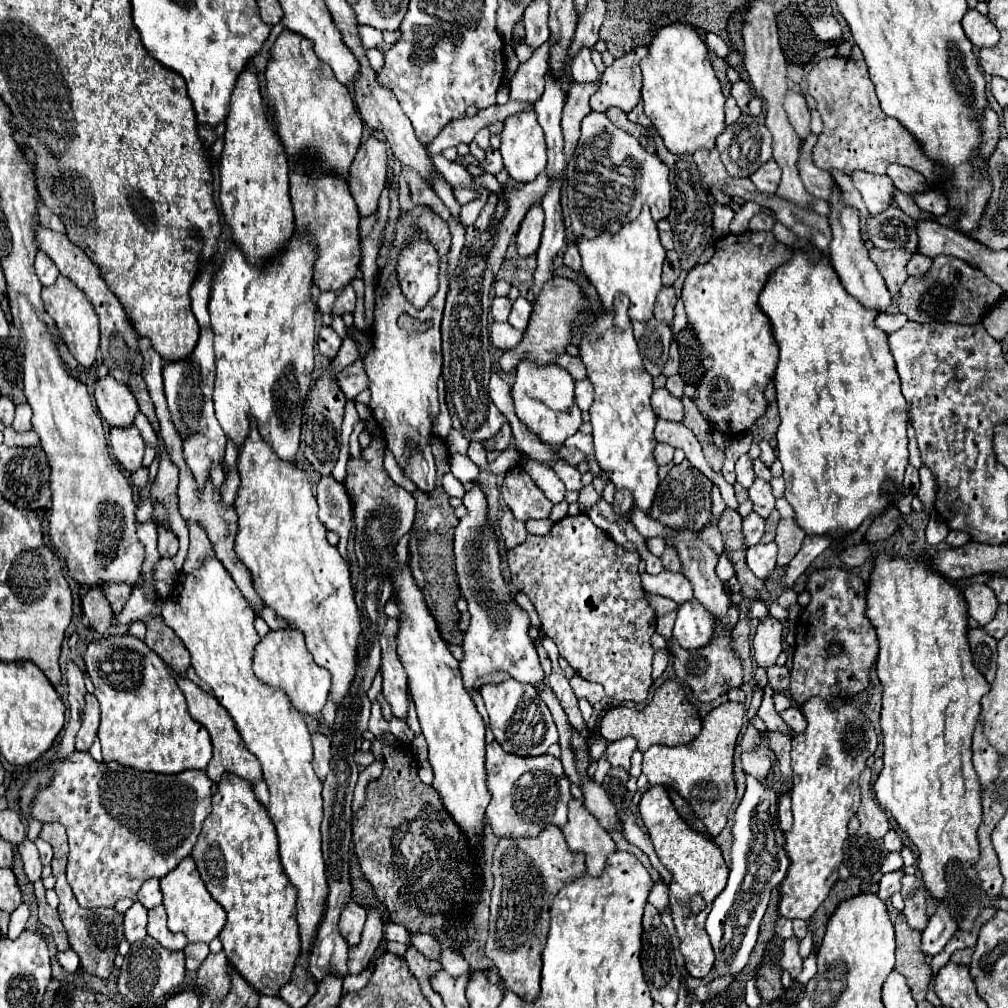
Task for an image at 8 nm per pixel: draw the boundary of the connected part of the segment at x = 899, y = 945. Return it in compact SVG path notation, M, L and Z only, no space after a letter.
M898 914L894 928L896 928L896 970L906 978L914 1000L924 1002L932 980L932 968L926 964L926 956L920 950L920 932L910 930L902 914Z

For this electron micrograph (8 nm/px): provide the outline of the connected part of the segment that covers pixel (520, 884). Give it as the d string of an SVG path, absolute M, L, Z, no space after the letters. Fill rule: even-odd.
M558 826L544 828L536 838L504 836L498 840L492 856L492 902L490 902L490 932L486 956L494 962L506 988L522 1000L538 996L542 948L550 928L550 904L558 890L582 876L586 870L582 852L572 852Z

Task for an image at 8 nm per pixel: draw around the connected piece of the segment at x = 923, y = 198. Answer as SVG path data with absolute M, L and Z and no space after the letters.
M930 188L928 192L924 192L924 194L920 194L920 196L914 196L914 202L922 208L922 210L926 210L926 212L930 212L930 214L934 214L934 216L942 216L942 214L946 214L948 212L948 198L946 198L946 194L942 192L942 190L934 190L934 188Z

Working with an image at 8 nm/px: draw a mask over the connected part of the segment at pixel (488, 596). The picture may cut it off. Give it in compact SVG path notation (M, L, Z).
M474 486L470 492L464 494L462 504L466 508L464 506L456 508L456 516L460 516L460 522L454 530L454 556L456 556L458 586L468 602L470 612L470 626L464 632L462 640L464 658L460 660L464 686L466 690L472 690L472 684L478 676L504 670L512 678L532 684L536 690L546 690L548 686L544 682L544 670L538 662L536 646L528 636L530 618L512 598L510 586L506 584L500 568L502 558L498 550L498 536L492 530L486 494L480 490L480 486Z

